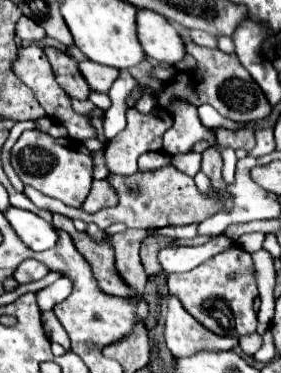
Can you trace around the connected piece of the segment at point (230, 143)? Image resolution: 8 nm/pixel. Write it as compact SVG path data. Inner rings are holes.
M219 127L217 129L217 145L215 147L209 147L202 153L201 171L211 179L213 187L217 191L221 191L221 203L209 201L207 197L203 197L195 183L193 183L193 177L185 175L183 171L175 169L173 165L167 165L163 169L157 169L153 173L135 173L131 177L115 177L115 175L109 175L109 181L111 185L115 187L115 191L119 193L119 205L117 207L111 207L111 209L103 209L103 211L97 211L93 215L85 213L83 209L71 209L67 205L63 205L61 201L55 201L43 193L39 193L37 189L31 189L29 185L25 185L23 193L39 207L39 209L47 209L51 213L61 213L61 215L67 215L71 219L81 219L85 223L95 223L99 229L107 229L109 225L113 223L125 223L127 227L139 227L139 229L145 229L145 227L167 227L167 225L187 225L187 223L201 223L203 219L209 219L213 217L215 213L221 210L231 210L233 207L233 197L226 192L225 181L223 181L223 157L221 157L221 147L231 147L231 149L245 149L245 151L251 151L255 147L255 135L253 131L249 129L239 129L239 131L231 131L231 129L223 129Z

